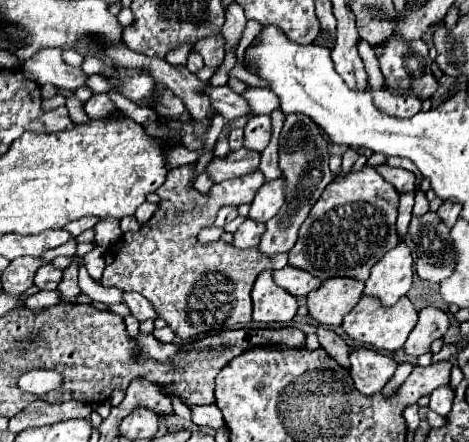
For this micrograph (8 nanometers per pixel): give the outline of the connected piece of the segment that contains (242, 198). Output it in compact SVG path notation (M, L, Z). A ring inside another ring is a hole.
M192 164L182 166L182 174L174 176L170 174L160 186L158 196L162 202L158 204L158 210L154 216L140 226L138 232L126 232L122 238L106 250L106 268L102 274L104 286L118 286L124 292L140 292L144 298L152 302L158 316L168 322L168 326L174 330L174 334L182 340L190 340L204 334L218 334L224 330L232 330L238 326L244 326L252 320L252 300L250 290L262 270L278 270L288 264L288 254L274 254L268 258L266 254L260 254L258 248L238 249L232 244L200 244L198 232L206 226L212 226L216 212L222 206L240 206L248 204L254 198L254 192L262 186L262 174L256 170L254 174L248 174L244 178L224 180L212 184L208 194L200 194L194 188L194 168Z

